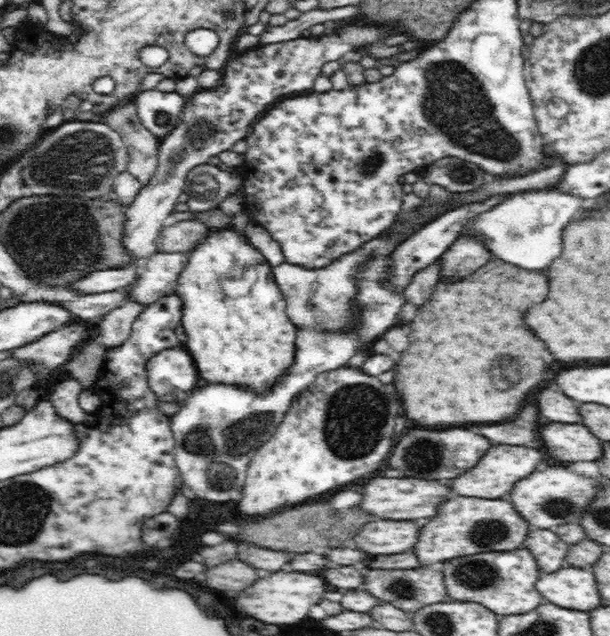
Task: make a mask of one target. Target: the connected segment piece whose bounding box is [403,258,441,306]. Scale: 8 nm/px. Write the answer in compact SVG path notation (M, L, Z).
M438 258L432 264L428 264L428 266L418 270L412 276L412 282L403 291L405 302L414 304L414 306L422 306L424 302L428 302L432 292L436 290L438 280L441 280L440 269L441 266Z

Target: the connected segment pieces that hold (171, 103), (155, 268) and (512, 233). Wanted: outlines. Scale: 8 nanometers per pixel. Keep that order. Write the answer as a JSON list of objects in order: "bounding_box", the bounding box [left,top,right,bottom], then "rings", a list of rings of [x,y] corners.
[{"bounding_box":[134,89,188,137],"rings":[[[152,89],[134,96],[142,124],[153,135],[165,137],[178,124],[188,97],[176,92],[159,92]]]},{"bounding_box":[128,252,188,306],"rings":[[[187,252],[152,254],[142,263],[145,270],[136,284],[130,285],[128,301],[148,306],[159,298],[174,294],[178,276],[188,264],[188,258]]]},{"bounding_box":[459,189,584,272],"rings":[[[538,189],[512,193],[502,198],[497,205],[482,210],[466,222],[459,238],[474,238],[482,242],[494,259],[502,260],[526,270],[544,272],[554,258],[562,254],[562,234],[572,222],[578,210],[584,206],[584,198],[558,189]]]}]

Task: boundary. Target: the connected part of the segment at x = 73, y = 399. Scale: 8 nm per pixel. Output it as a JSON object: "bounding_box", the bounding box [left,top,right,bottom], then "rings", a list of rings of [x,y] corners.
{"bounding_box":[49,380,86,422],"rings":[[[68,380],[58,384],[49,401],[56,408],[56,414],[66,418],[68,422],[86,422],[86,412],[78,406],[78,396],[82,392],[82,386],[76,380]]]}

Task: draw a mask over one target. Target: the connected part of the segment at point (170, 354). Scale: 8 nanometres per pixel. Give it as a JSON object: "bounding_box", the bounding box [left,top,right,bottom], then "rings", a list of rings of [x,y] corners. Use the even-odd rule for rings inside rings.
{"bounding_box":[148,348,201,402],"rings":[[[185,348],[182,350],[162,350],[158,352],[154,358],[150,358],[148,362],[148,382],[152,390],[158,390],[158,394],[162,394],[162,398],[166,398],[166,402],[182,402],[192,392],[192,388],[201,382],[198,369],[194,364],[194,359],[190,356]]]}

